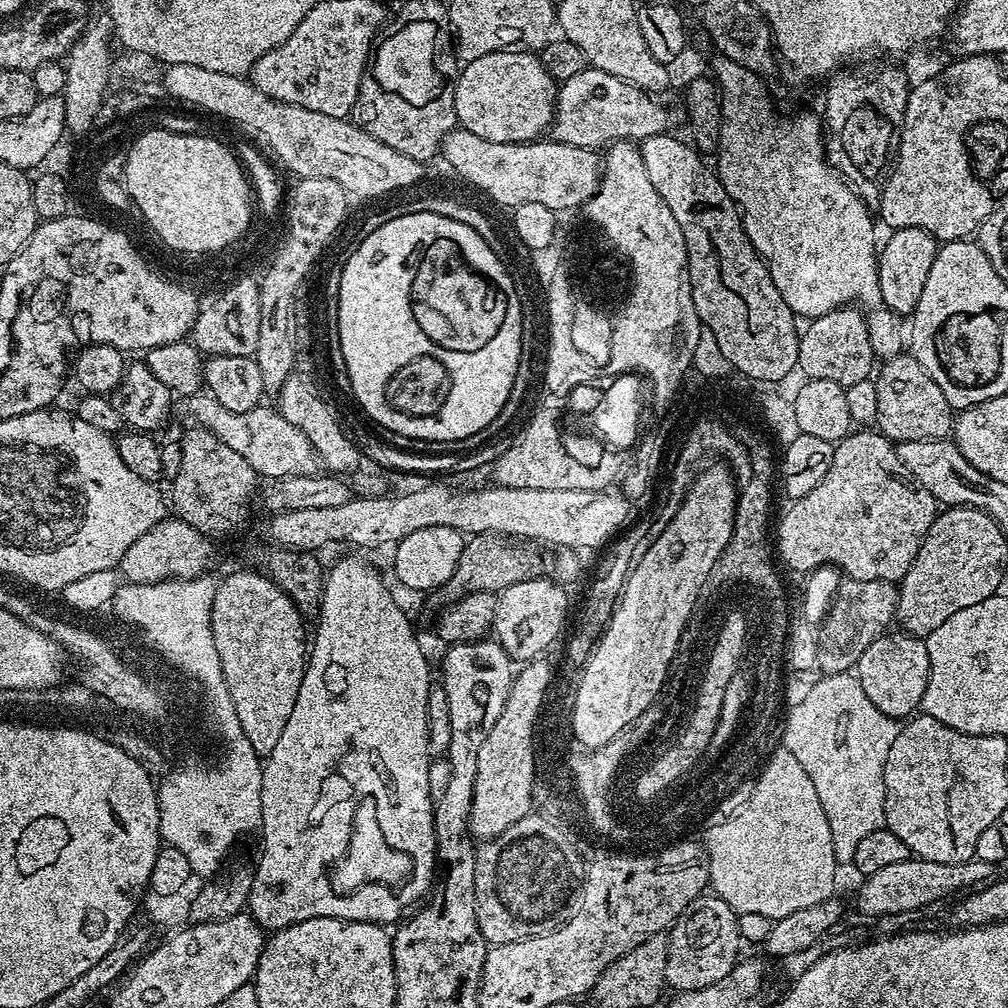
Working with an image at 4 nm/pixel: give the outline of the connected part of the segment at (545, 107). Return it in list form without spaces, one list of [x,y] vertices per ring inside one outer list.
[[[535,51],[482,54],[482,58],[467,61],[456,78],[454,106],[459,127],[490,142],[526,144],[541,139],[552,126],[557,87]]]

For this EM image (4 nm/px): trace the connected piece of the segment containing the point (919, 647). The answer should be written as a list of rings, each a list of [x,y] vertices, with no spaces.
[[[903,630],[889,631],[866,646],[862,658],[858,658],[854,675],[860,680],[862,690],[866,690],[866,698],[870,698],[882,714],[897,718],[911,717],[919,709],[922,694],[926,694],[926,682],[930,678],[928,645],[921,637]]]

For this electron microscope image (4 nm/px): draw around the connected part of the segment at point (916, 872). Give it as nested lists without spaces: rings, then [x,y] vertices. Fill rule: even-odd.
[[[909,858],[893,862],[874,874],[863,877],[856,892],[856,908],[864,916],[900,916],[903,912],[916,912],[927,904],[936,904],[947,896],[955,897],[965,890],[975,890],[994,876],[994,866],[975,858],[966,862],[930,862]]]

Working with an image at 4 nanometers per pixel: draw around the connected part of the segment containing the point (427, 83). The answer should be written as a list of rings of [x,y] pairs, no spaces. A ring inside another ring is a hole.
[[[393,19],[385,25],[385,34],[375,45],[378,49],[376,72],[382,84],[390,90],[400,92],[412,102],[424,102],[434,92],[434,70],[432,70],[432,52],[443,43],[447,37],[448,28],[440,24],[424,24],[424,20],[412,20],[412,24],[400,24]]]

